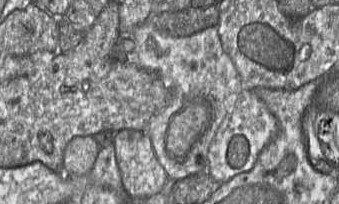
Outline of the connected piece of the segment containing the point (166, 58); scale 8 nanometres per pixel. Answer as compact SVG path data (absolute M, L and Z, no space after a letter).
M149 20L122 32L133 33L136 43L135 51L126 54L129 63L157 73L173 91L170 103L145 129L160 164L174 180L207 172L209 146L245 89L223 48L218 28L210 27L187 37L171 37L162 34Z

